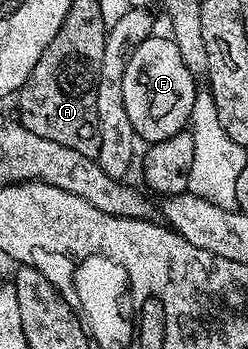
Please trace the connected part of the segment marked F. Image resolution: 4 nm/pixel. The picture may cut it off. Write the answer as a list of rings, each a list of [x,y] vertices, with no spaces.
[[[160,34],[146,38],[130,54],[123,74],[123,106],[138,137],[154,144],[182,131],[189,123],[198,87],[198,81],[183,66],[183,54],[179,54],[179,46],[172,38]]]

